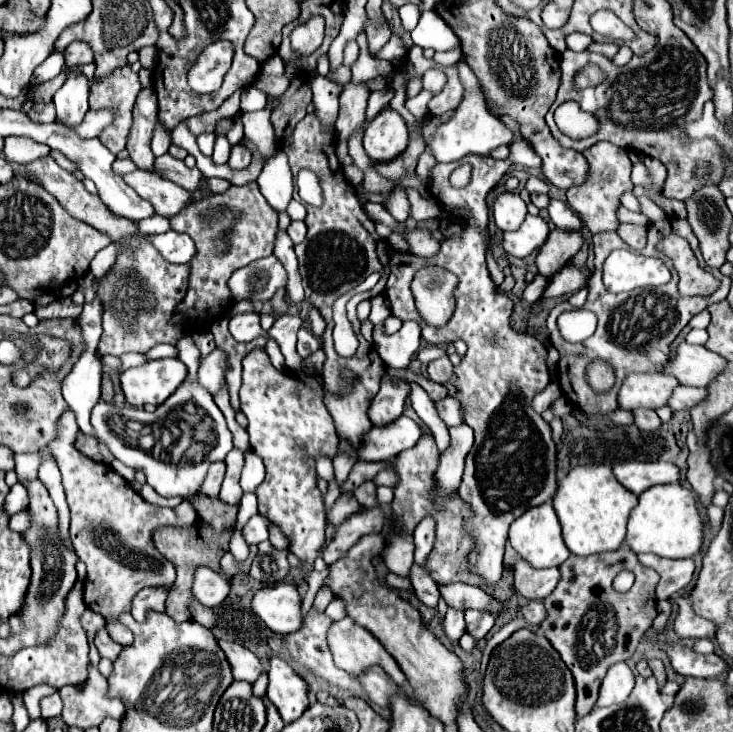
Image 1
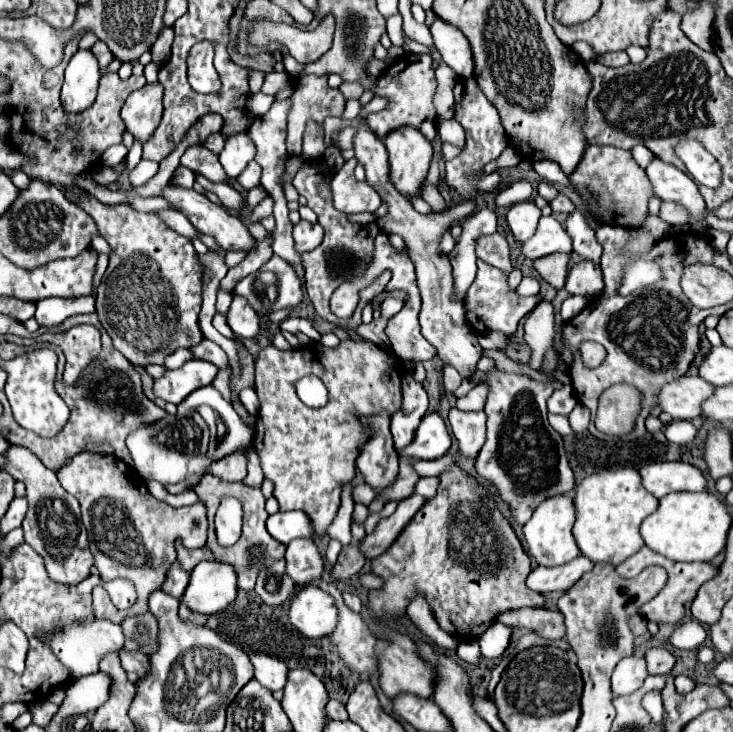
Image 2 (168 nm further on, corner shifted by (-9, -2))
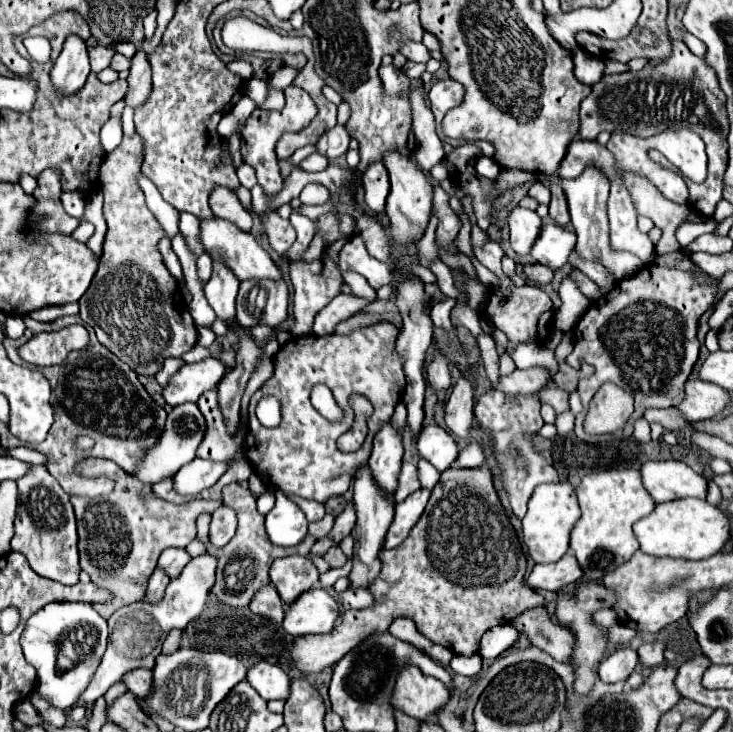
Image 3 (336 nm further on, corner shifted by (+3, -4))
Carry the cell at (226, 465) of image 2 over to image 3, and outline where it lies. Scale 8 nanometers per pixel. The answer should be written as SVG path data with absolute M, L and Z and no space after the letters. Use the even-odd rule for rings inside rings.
M216 390L202 394L196 404L206 418L206 432L204 432L204 438L202 438L196 454L200 458L208 458L208 460L216 460L216 462L230 460L240 450L240 444L236 444L236 440L230 434L226 434L226 426L222 422L222 414L218 408Z

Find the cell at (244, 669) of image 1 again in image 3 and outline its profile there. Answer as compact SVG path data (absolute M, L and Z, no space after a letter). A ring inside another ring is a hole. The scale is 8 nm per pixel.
M258 662L248 670L248 682L264 700L286 700L290 696L288 674L268 662Z

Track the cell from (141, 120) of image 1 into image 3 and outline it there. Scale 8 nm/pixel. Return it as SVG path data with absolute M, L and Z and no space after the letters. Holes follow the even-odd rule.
M138 46L138 50L130 62L132 62L132 66L130 66L130 74L128 74L128 94L124 100L132 108L138 108L144 102L144 98L148 98L148 94L152 92L148 56L142 50L142 46Z

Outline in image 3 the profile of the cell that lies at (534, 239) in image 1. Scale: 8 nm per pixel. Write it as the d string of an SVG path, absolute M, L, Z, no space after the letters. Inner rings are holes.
M544 224L536 246L532 248L532 258L550 270L558 270L568 262L570 252L576 246L576 234L558 224Z

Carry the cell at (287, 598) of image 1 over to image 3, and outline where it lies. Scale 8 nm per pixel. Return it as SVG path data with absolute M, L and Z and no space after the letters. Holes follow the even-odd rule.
M312 588L286 608L286 618L282 626L290 636L326 634L334 628L338 616L338 602L326 590Z

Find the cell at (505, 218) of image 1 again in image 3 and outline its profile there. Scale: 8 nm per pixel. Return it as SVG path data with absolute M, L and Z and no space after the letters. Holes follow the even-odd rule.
M514 208L508 218L510 246L518 256L528 256L542 232L542 218L526 208Z

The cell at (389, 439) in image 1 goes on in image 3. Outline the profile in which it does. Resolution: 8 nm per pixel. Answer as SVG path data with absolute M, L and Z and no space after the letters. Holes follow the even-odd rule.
M436 424L422 428L416 448L418 448L420 456L426 458L440 472L448 470L454 464L454 460L458 458L456 440L444 428L440 428Z

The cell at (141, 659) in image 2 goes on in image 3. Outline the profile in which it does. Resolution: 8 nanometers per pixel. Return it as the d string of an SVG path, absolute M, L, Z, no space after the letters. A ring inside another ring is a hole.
M132 670L132 672L124 674L124 684L138 698L148 698L148 694L152 694L152 678L150 676L152 676L150 670Z

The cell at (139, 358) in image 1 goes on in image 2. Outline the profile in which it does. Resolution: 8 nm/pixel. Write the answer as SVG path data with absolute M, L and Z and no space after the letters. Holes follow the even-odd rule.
M176 350L174 354L170 354L166 360L164 360L164 366L167 369L173 370L178 368L178 366L182 366L186 360L190 360L192 358L192 354L188 352L188 350Z

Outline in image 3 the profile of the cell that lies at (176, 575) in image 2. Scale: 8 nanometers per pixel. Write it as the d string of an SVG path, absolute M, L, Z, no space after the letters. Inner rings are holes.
M166 548L158 560L158 566L166 570L170 578L178 578L182 568L192 560L192 556L184 548Z

